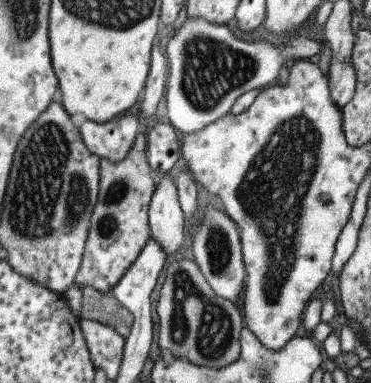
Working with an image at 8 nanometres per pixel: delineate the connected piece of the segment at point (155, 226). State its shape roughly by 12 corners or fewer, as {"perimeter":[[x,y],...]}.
{"perimeter":[[169,173],[156,185],[150,237],[166,256],[186,243],[186,219]]}

